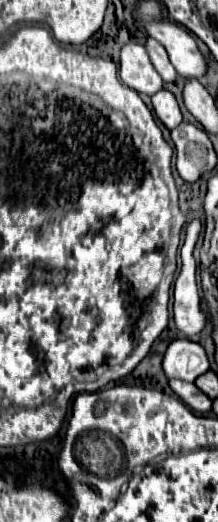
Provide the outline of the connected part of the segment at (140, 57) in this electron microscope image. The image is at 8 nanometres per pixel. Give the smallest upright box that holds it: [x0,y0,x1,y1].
[119,43,163,95]

